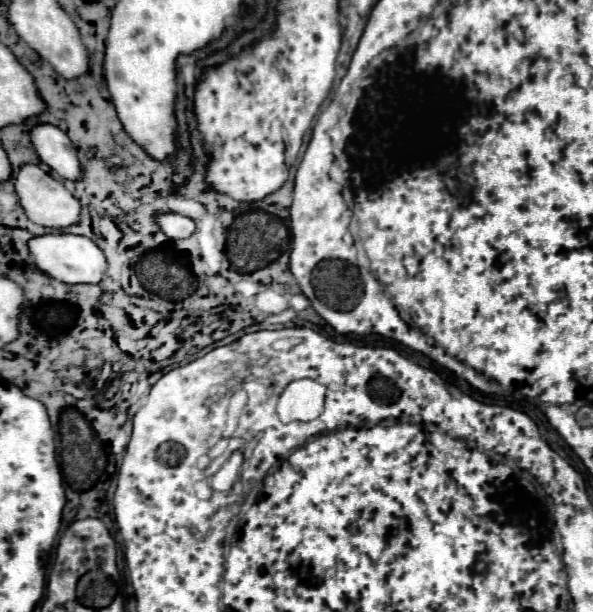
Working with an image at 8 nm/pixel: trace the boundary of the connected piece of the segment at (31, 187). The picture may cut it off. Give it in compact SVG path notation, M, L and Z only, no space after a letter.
M26 164L22 166L22 170L16 176L16 194L20 198L20 206L26 210L26 216L42 226L48 228L66 228L72 224L78 224L80 220L80 212L82 206L78 202L78 198L74 198L62 182L58 182L56 178L52 178L48 172L40 170L38 166Z

